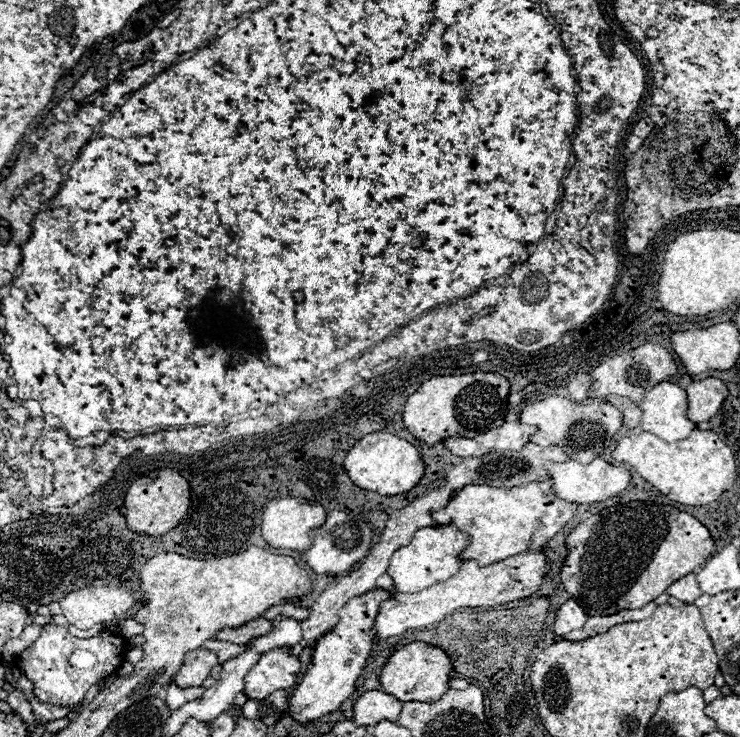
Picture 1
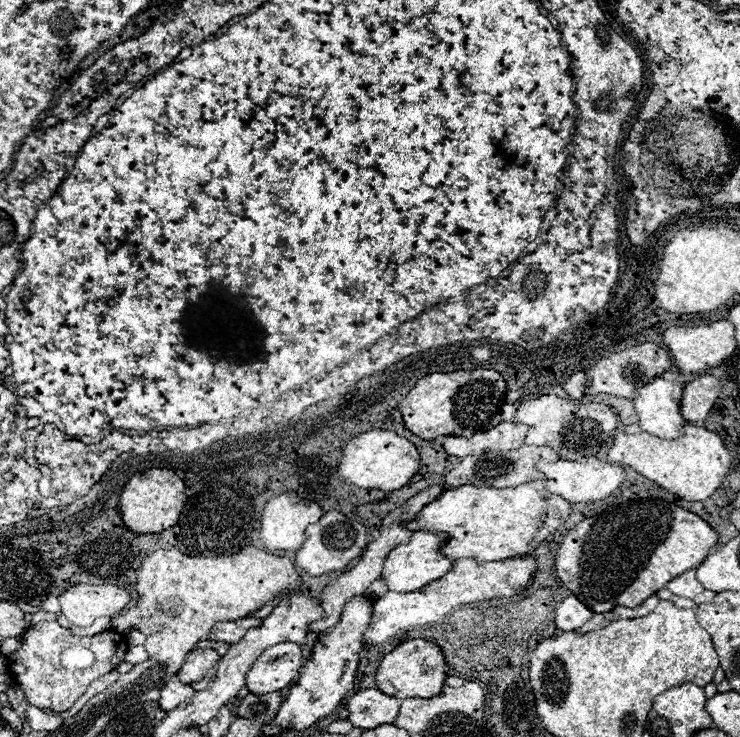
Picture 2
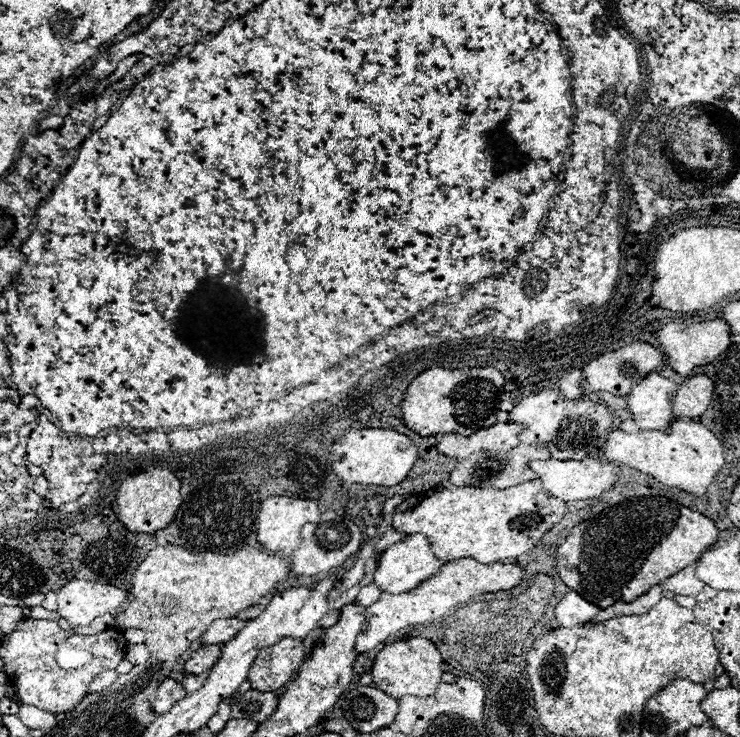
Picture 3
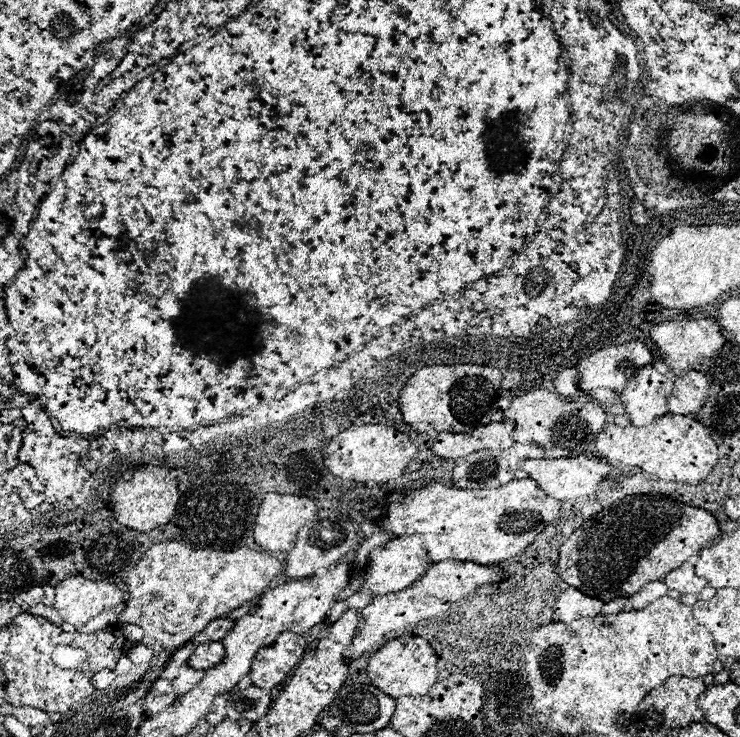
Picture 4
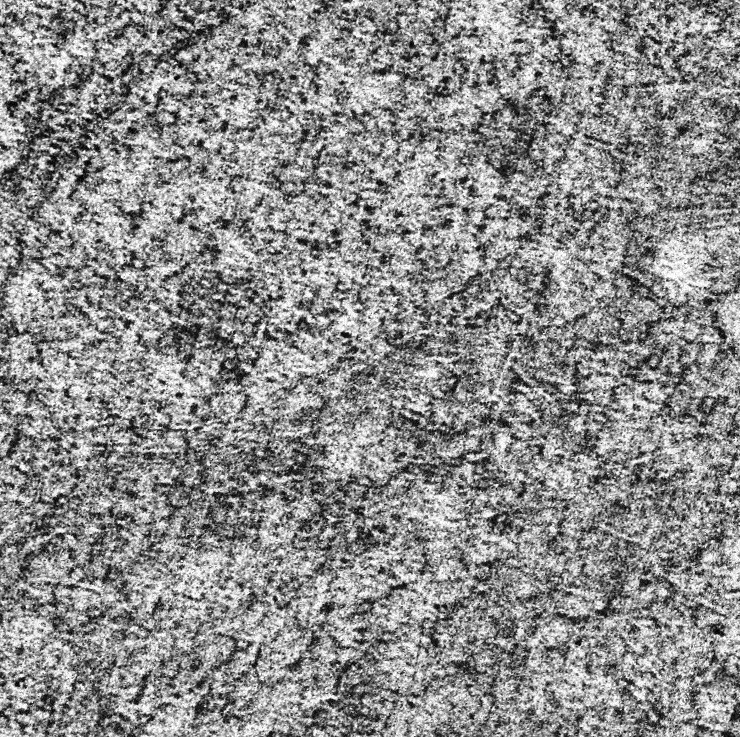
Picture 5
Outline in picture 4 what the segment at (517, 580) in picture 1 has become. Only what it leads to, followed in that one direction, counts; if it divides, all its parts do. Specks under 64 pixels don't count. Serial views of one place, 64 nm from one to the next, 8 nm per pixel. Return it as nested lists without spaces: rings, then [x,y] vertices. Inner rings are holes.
[[[444,560],[444,562],[432,564],[430,570],[422,578],[418,578],[418,582],[414,582],[414,586],[408,586],[398,594],[372,598],[370,606],[362,610],[362,626],[358,628],[358,634],[352,638],[352,644],[346,648],[346,656],[356,658],[370,652],[376,644],[380,644],[380,638],[384,638],[384,634],[394,632],[402,626],[408,626],[420,620],[440,620],[444,614],[448,614],[452,604],[470,598],[474,590],[478,590],[480,586],[488,586],[498,578],[502,578],[498,566],[482,566],[470,560]]]

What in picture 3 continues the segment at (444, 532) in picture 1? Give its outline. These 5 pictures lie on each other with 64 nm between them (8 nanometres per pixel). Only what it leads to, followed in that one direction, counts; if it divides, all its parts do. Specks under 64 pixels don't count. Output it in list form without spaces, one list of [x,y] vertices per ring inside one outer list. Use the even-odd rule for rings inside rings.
[[[410,534],[402,542],[396,542],[394,546],[388,546],[386,552],[382,552],[382,558],[378,558],[378,570],[374,574],[374,584],[388,594],[402,594],[406,590],[416,588],[426,578],[434,576],[440,570],[442,562],[432,554],[430,542],[424,534]]]

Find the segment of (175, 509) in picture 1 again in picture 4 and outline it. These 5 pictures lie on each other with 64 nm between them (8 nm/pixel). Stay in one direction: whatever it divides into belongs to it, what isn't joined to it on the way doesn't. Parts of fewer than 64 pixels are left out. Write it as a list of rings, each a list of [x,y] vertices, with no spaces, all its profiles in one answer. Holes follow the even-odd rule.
[[[144,466],[142,470],[136,470],[128,480],[118,480],[112,490],[112,512],[118,524],[138,530],[138,532],[150,532],[174,516],[174,510],[180,502],[178,492],[178,480],[170,474],[168,468],[162,466]]]

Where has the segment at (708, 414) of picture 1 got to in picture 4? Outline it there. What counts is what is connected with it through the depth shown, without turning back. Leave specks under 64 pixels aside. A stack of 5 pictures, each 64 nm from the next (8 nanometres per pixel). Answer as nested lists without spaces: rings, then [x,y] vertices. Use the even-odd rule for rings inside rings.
[[[694,370],[678,376],[674,390],[668,398],[670,414],[684,414],[684,416],[696,414],[708,398],[708,384],[710,384],[708,378]]]

